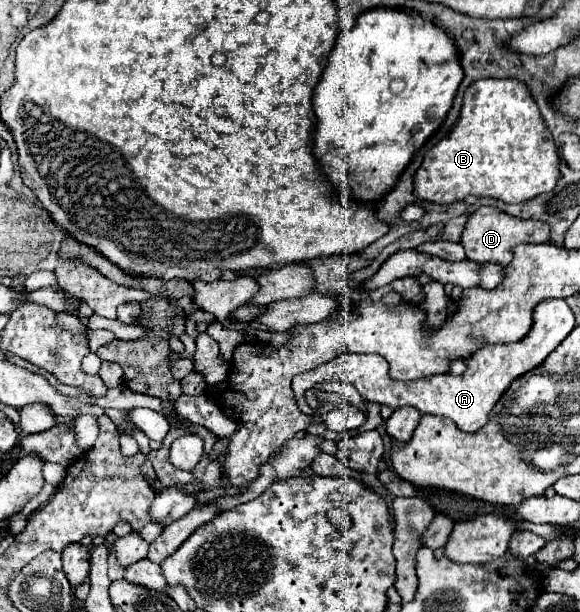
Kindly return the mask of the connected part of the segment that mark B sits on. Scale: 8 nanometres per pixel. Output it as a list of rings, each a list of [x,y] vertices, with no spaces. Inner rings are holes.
[[[478,79],[464,93],[460,119],[452,133],[434,145],[414,175],[416,197],[432,203],[454,203],[466,197],[492,197],[522,203],[554,191],[560,179],[560,157],[526,83],[518,79]]]

